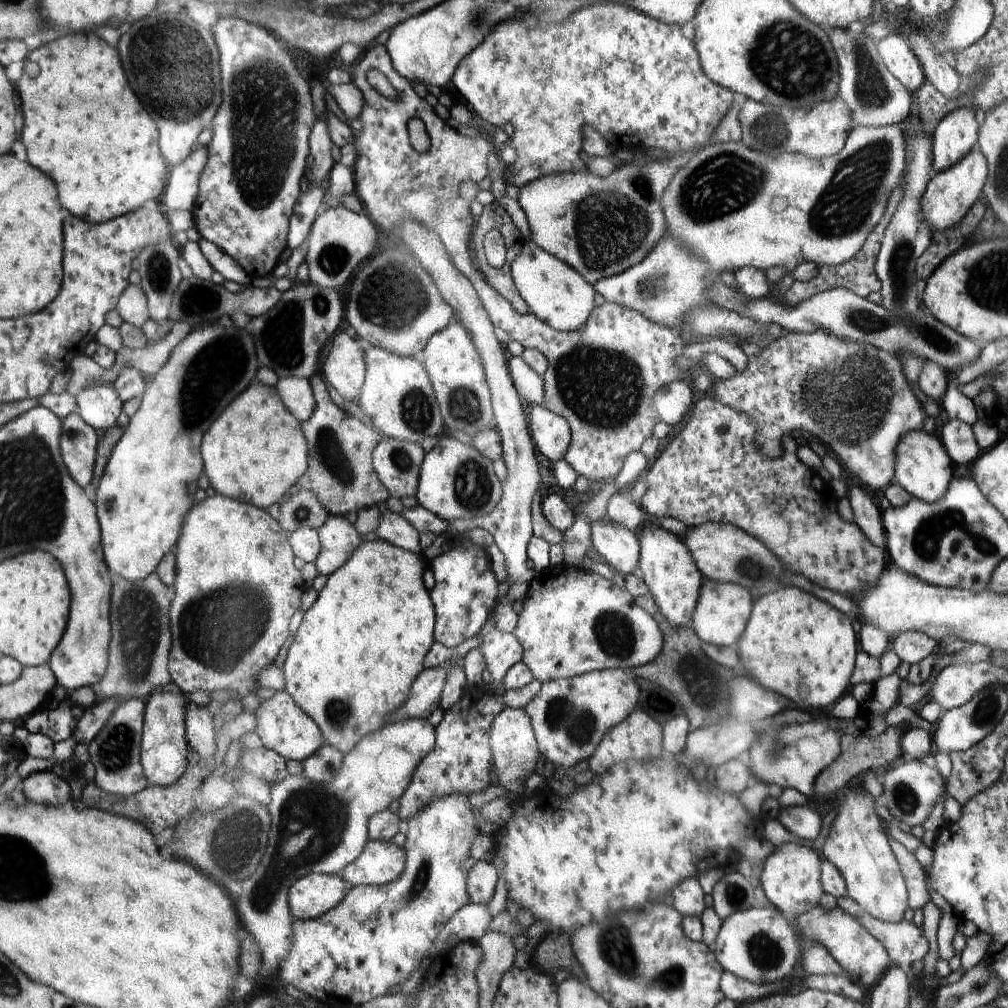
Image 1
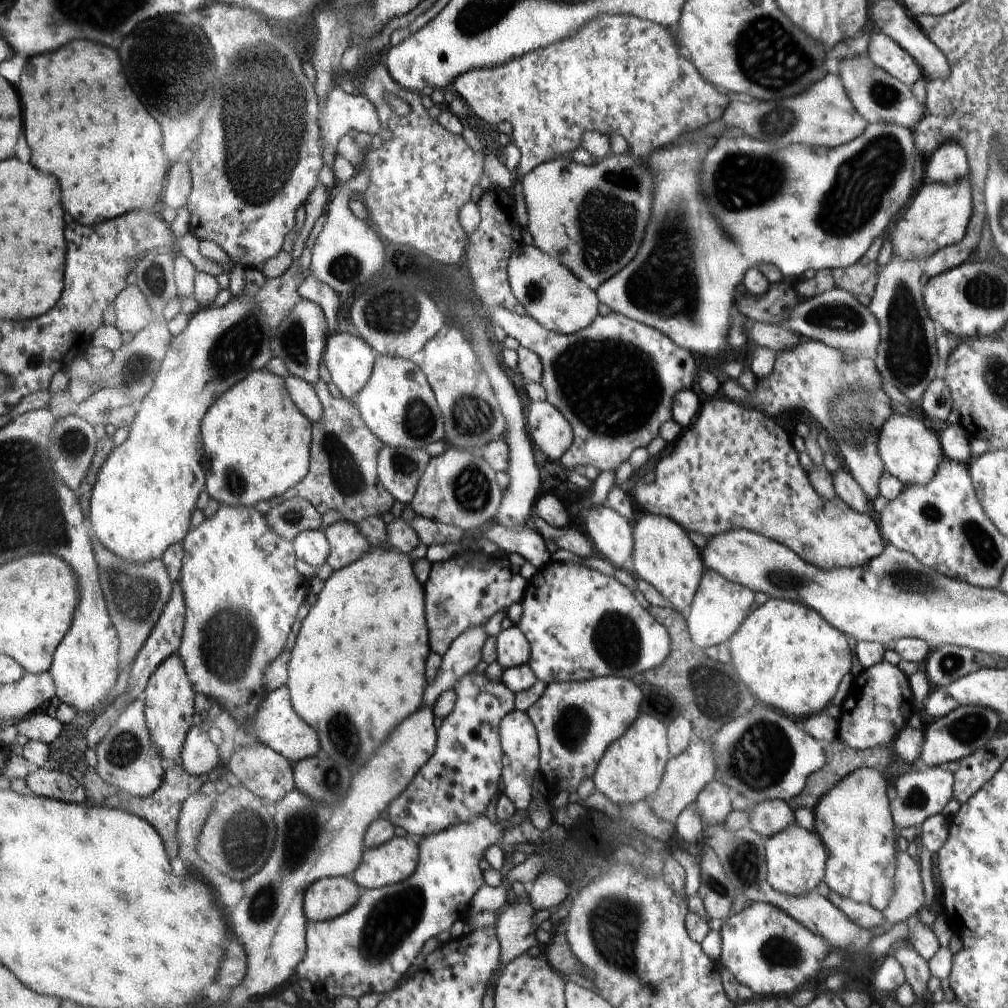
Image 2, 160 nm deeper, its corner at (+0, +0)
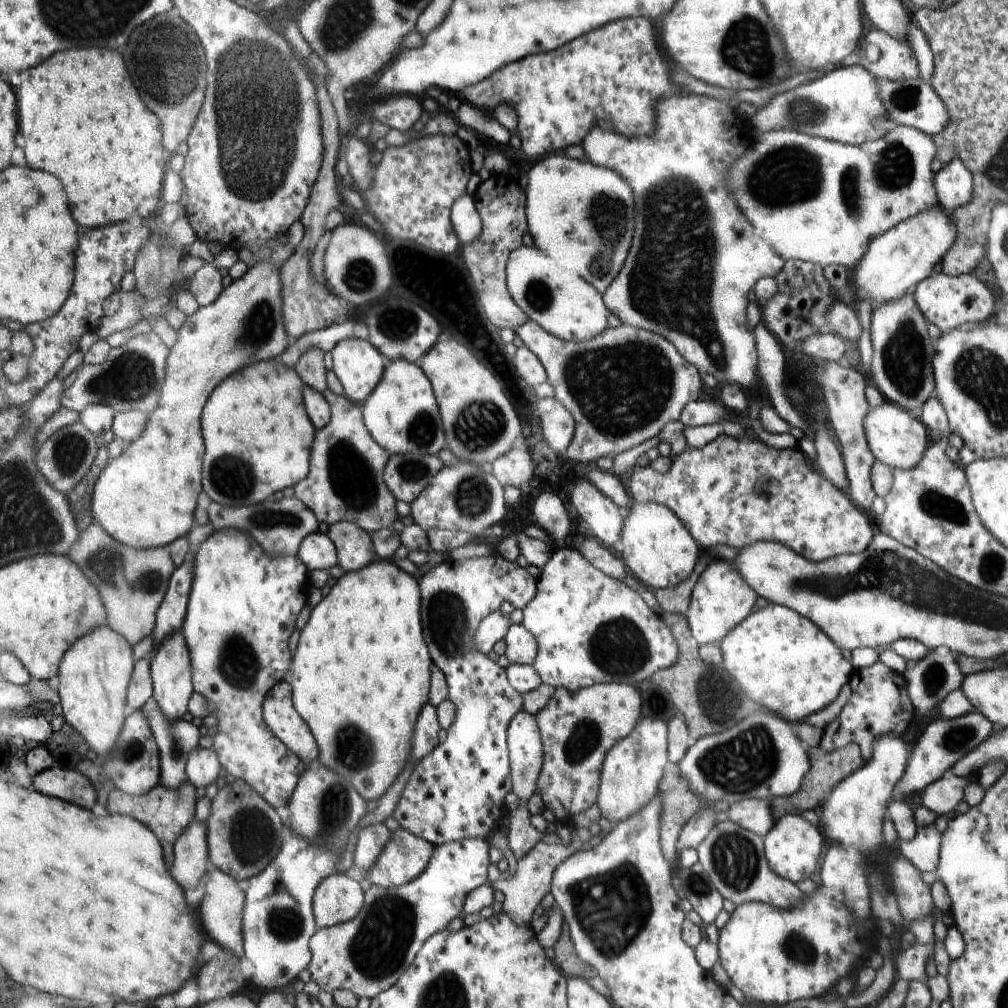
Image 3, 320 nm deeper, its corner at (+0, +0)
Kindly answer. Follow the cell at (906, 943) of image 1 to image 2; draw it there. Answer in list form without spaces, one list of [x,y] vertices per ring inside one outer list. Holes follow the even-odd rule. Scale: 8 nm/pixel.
[[[913,946],[893,947],[891,954],[901,963],[905,972],[905,981],[910,984],[915,996],[922,999],[931,976],[927,962],[918,955]]]

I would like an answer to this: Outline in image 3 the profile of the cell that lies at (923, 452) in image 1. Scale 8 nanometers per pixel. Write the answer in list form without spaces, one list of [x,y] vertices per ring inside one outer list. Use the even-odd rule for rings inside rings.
[[[884,401],[881,406],[870,408],[864,420],[865,434],[870,450],[877,461],[887,464],[891,469],[909,469],[924,457],[928,442],[928,430],[912,415],[896,403]]]

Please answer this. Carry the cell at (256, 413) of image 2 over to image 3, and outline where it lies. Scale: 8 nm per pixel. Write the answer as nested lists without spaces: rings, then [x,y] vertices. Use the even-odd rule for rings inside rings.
[[[279,358],[245,366],[218,385],[204,405],[201,416],[204,434],[204,466],[202,488],[206,501],[222,506],[241,507],[262,502],[270,494],[294,486],[308,476],[309,458],[317,429],[306,414],[302,389],[305,383],[294,367],[287,367]]]

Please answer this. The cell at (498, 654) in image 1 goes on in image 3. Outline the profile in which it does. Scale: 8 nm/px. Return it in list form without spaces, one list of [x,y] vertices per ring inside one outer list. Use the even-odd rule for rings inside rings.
[[[512,623],[504,640],[505,655],[511,664],[532,665],[540,652],[537,639],[523,624]]]

